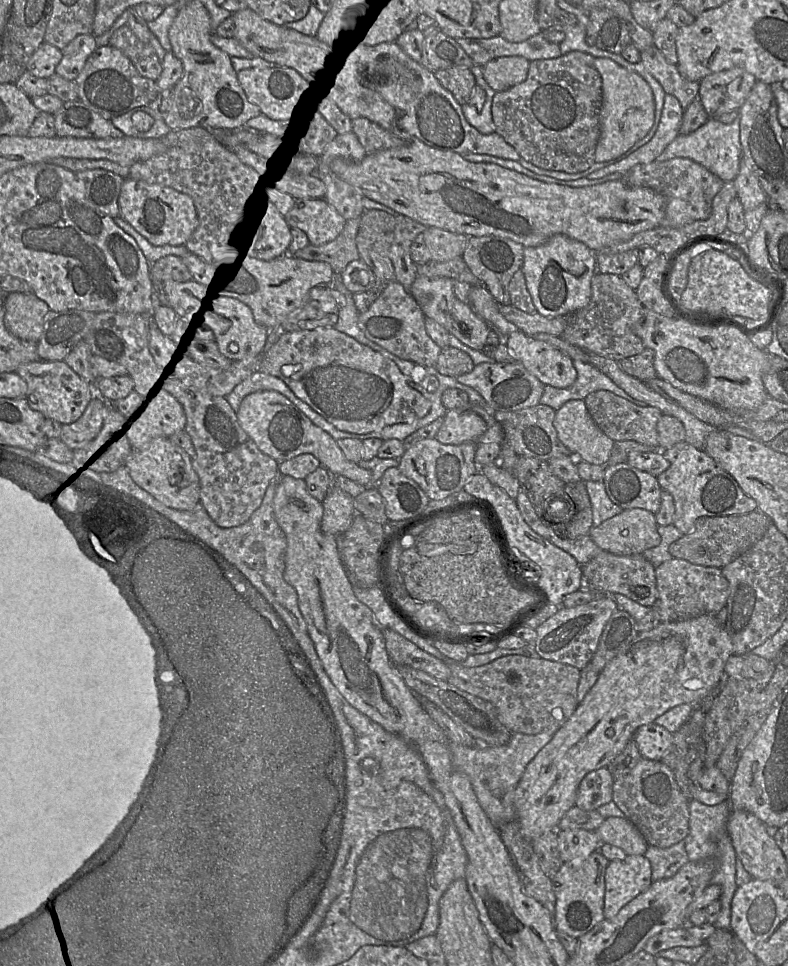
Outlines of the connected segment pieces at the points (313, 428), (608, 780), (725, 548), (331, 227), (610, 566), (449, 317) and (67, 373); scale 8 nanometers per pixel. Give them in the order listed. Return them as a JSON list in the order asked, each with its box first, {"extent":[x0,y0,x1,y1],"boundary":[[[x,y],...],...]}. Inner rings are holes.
[{"extent":[237,390,376,487],"boundary":[[[263,390],[248,394],[237,411],[243,430],[257,447],[278,463],[303,453],[313,454],[333,476],[342,475],[364,487],[376,487],[369,470],[348,460],[336,440],[305,416],[288,398],[277,391]]]},{"extent":[575,767,614,811],"boundary":[[[608,767],[590,771],[578,786],[575,806],[591,811],[609,803],[613,798],[613,783],[614,777]]]},{"extent":[668,509,772,569],"boundary":[[[759,509],[743,515],[699,517],[693,530],[671,543],[668,551],[673,558],[722,569],[758,542],[772,523]]]},{"extent":[286,199,347,246],"boundary":[[[297,199],[286,221],[292,229],[305,232],[310,244],[321,246],[336,239],[347,220],[325,199]]]},{"extent":[582,551,657,607],"boundary":[[[601,551],[582,565],[582,574],[587,589],[596,594],[622,594],[642,606],[652,607],[657,599],[655,568],[642,554],[615,555]]]},{"extent":[409,275,490,351],"boundary":[[[417,275],[409,293],[425,317],[435,320],[463,344],[474,350],[482,351],[490,326],[472,310],[468,303],[456,298],[453,292],[453,281],[446,277]]]},{"extent":[16,360,95,424],"boundary":[[[64,360],[23,363],[16,372],[27,383],[25,399],[29,406],[60,424],[69,424],[79,419],[95,396],[93,385],[78,375]]]}]

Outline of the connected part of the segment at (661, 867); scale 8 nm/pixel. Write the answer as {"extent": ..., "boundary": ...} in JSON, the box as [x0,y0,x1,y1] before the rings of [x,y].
{"extent":[644,840,689,882],"boundary":[[[684,840],[664,849],[649,845],[644,856],[651,865],[652,882],[673,877],[689,861]]]}

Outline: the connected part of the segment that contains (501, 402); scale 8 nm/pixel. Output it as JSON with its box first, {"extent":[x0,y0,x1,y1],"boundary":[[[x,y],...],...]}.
{"extent":[456,361,545,412],"boundary":[[[517,361],[483,362],[476,365],[470,373],[458,376],[456,380],[475,389],[492,412],[514,411],[536,406],[540,403],[545,386]]]}

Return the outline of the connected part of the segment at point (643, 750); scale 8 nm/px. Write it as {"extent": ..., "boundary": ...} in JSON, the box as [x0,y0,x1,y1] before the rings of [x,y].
{"extent":[633,722,673,761],"boundary":[[[654,722],[640,726],[633,739],[641,756],[653,761],[661,761],[673,743],[672,733]]]}

